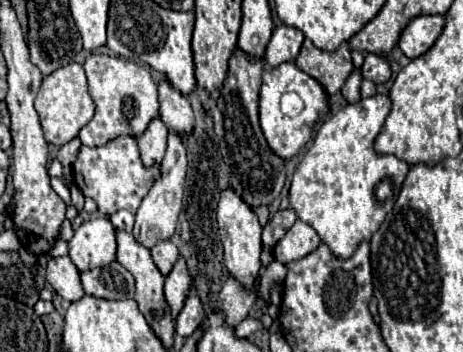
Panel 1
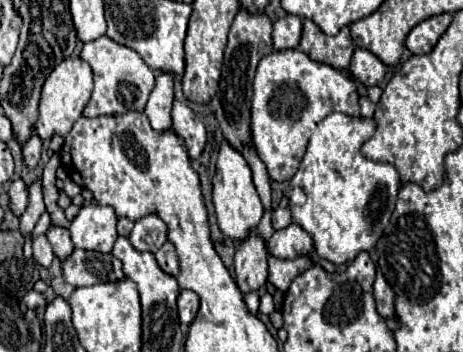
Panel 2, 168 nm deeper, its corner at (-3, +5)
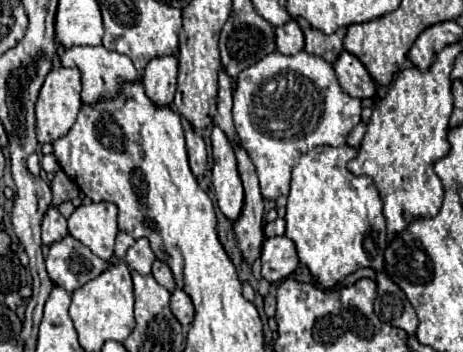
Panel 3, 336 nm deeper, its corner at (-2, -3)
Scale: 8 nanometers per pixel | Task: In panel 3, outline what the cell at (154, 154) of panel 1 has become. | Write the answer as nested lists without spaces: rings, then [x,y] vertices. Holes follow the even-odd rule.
[[[178,54],[174,56],[154,56],[144,68],[144,88],[154,104],[172,104],[176,92],[178,74]]]

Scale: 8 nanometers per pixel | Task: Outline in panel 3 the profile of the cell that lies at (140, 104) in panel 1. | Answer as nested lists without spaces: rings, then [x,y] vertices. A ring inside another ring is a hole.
[[[104,46],[66,48],[60,56],[60,64],[80,70],[80,74],[82,74],[82,102],[86,102],[86,104],[94,104],[102,96],[114,96],[120,90],[122,82],[136,82],[142,78],[128,56],[118,54],[118,52],[110,52]]]

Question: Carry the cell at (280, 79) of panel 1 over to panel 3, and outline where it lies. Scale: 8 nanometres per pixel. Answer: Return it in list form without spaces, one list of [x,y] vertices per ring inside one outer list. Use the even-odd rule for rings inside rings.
[[[306,50],[294,56],[272,52],[242,70],[234,88],[232,116],[240,144],[256,166],[262,196],[276,200],[288,194],[290,170],[300,154],[318,144],[344,146],[350,130],[360,122],[360,110],[360,100],[340,88],[334,68]]]

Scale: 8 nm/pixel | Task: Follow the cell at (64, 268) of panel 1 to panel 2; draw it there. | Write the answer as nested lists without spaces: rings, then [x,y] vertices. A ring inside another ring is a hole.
[[[51,226],[45,236],[49,238],[49,242],[51,242],[51,246],[53,246],[53,254],[55,254],[61,262],[65,262],[65,260],[73,254],[73,244],[71,244],[71,238],[69,238],[69,230]]]

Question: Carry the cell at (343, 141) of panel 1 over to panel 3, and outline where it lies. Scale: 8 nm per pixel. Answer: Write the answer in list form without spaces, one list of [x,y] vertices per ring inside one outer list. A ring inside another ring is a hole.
[[[316,146],[300,156],[292,168],[286,206],[286,236],[294,242],[304,264],[326,290],[360,268],[384,270],[386,220],[382,200],[368,176],[354,176],[346,164],[356,156],[350,146]]]

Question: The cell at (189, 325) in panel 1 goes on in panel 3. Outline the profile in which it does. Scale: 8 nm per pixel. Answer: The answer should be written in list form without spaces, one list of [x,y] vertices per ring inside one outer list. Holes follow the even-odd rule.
[[[176,288],[176,290],[172,292],[170,308],[172,308],[172,314],[178,318],[178,322],[180,322],[182,326],[188,326],[188,324],[194,320],[194,304],[192,304],[190,296],[188,296],[184,290]]]

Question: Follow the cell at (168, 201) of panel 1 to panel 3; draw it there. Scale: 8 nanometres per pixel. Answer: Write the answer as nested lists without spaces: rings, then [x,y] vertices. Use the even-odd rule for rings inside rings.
[[[140,238],[134,242],[134,246],[126,254],[126,262],[134,272],[138,272],[142,276],[150,274],[152,262],[154,262],[154,252],[150,250],[150,244],[146,238]]]

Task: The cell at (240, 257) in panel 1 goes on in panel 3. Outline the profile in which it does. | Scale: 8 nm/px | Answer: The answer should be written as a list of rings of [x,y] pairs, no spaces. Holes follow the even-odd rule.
[[[214,126],[210,140],[212,140],[212,156],[214,156],[212,182],[218,198],[218,208],[228,220],[236,220],[244,204],[244,190],[236,166],[236,156],[232,144],[228,142],[226,134],[218,126]]]

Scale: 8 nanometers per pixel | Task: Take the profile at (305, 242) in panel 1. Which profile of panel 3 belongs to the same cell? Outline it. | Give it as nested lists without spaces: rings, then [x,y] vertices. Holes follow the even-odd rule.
[[[286,236],[268,238],[262,244],[262,278],[268,282],[280,282],[298,268],[298,256],[294,244]]]

